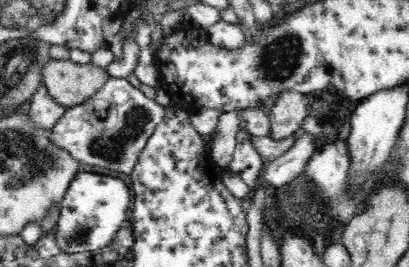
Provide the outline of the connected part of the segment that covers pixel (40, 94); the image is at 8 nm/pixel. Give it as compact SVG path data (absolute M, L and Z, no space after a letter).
M41 85L38 86L38 92L32 95L24 110L28 115L29 122L35 128L46 131L51 130L66 108L58 106Z

